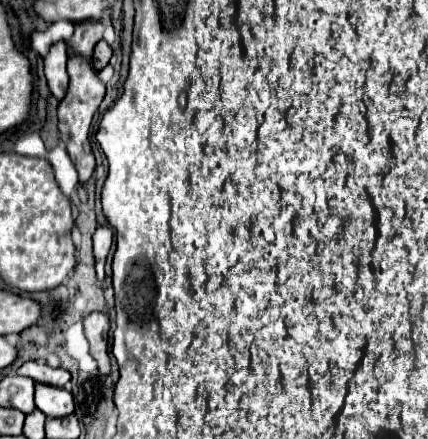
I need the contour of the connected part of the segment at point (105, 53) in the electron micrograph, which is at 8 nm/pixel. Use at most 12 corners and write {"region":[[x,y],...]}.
{"region":[[105,40],[95,44],[95,70],[103,70],[111,58],[111,46]]}

